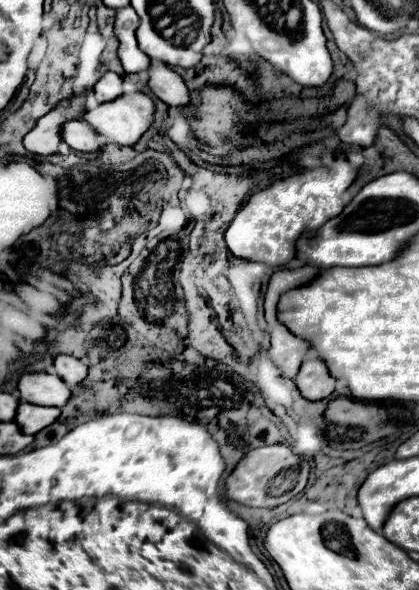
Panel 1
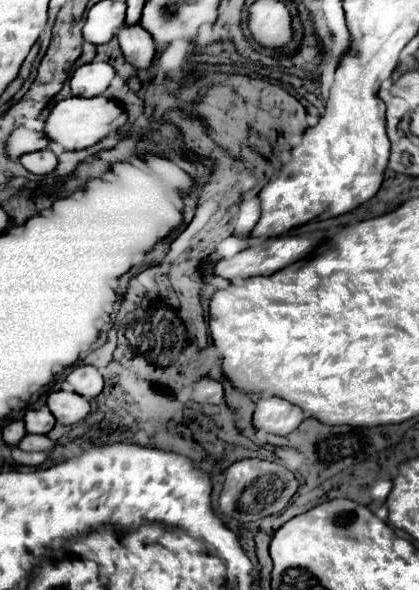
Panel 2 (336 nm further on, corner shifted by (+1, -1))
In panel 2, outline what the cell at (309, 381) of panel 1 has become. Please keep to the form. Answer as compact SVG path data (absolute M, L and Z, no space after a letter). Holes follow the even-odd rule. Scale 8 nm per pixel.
M265 396L255 404L251 424L257 432L287 436L301 424L303 418L305 414L297 406L293 408L285 400L279 400L275 396Z

